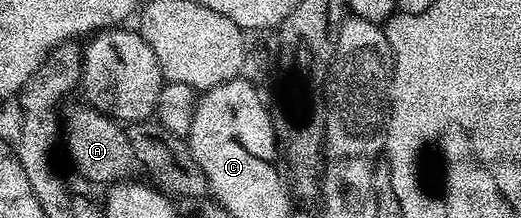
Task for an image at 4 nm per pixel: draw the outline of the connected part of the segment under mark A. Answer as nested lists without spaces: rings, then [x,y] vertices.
[[[87,103],[72,104],[62,112],[62,140],[68,143],[68,156],[72,164],[88,180],[111,186],[123,181],[136,164],[136,155],[128,141],[128,133],[121,121],[97,112]]]

